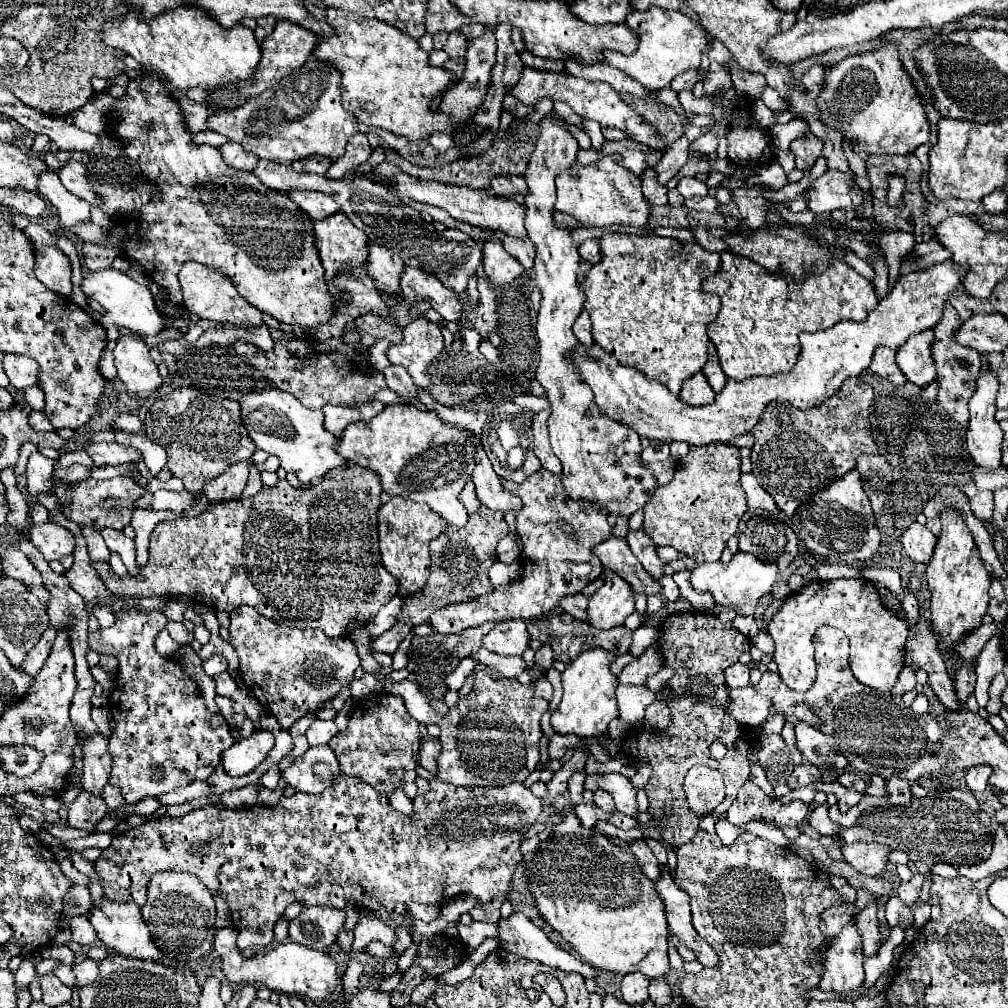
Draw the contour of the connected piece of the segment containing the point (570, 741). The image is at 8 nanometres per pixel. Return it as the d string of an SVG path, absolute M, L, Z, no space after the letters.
M554 734L550 738L550 744L548 744L548 756L550 760L560 760L564 758L568 746L570 748L576 748L576 744L580 742L580 738L572 736L572 734Z

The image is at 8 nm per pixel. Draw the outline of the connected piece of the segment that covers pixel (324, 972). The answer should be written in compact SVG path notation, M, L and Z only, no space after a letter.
M233 926L220 928L214 937L214 948L222 956L222 972L232 984L266 986L278 994L298 994L310 1000L326 1000L340 982L336 960L320 950L304 948L294 942L278 944L256 958L244 958L236 944L238 930Z

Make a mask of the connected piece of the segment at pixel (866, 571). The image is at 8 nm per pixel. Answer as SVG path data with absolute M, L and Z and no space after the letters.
M862 568L860 570L862 578L872 580L872 582L880 582L882 586L894 590L894 594L898 598L904 596L904 588L900 586L900 574L896 570L888 570L888 568Z

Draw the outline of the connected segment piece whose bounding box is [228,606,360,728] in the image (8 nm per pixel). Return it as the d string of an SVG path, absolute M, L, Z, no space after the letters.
M238 606L232 614L230 624L230 644L240 656L240 672L242 680L248 686L250 694L266 708L270 714L278 718L282 728L290 728L298 718L302 718L306 712L316 710L326 700L332 700L342 688L346 688L352 678L354 670L360 666L360 658L356 652L356 646L348 636L340 638L328 638L322 634L322 630L298 630L288 628L282 624L276 624L264 616L260 616L252 606Z

